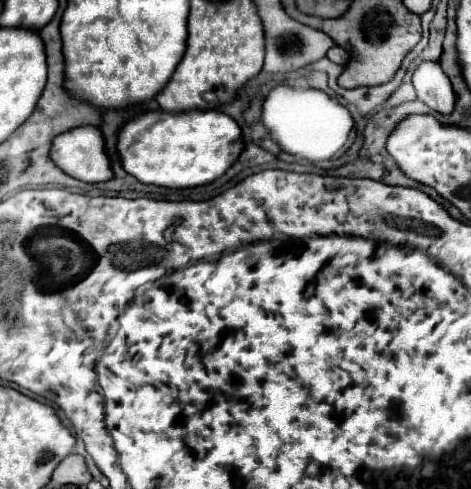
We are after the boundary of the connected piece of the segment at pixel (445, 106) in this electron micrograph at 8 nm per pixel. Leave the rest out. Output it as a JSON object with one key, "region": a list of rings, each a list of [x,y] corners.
{"region":[[[424,61],[414,73],[414,87],[418,93],[418,99],[426,103],[432,111],[438,111],[442,115],[450,115],[454,111],[454,91],[450,85],[450,79],[444,75],[438,63]]]}

